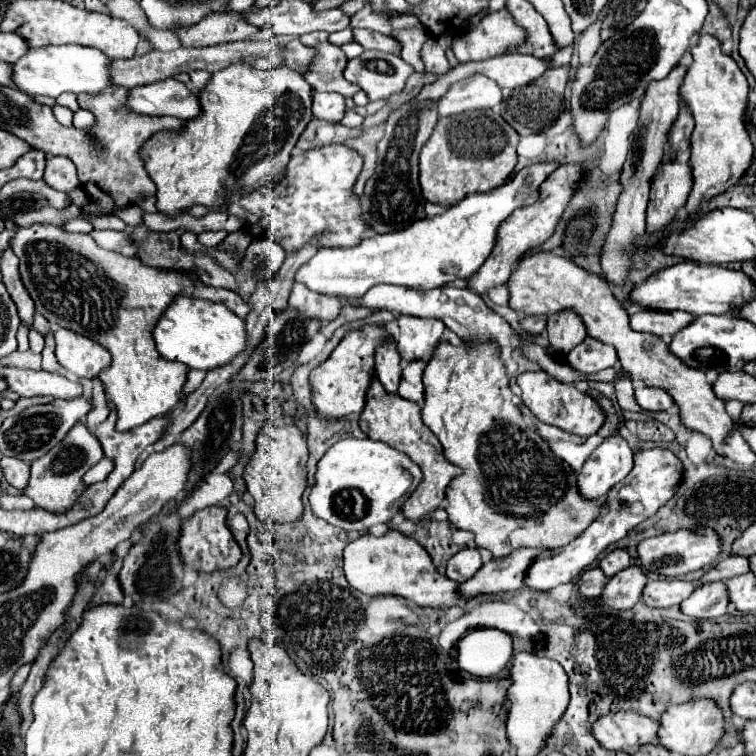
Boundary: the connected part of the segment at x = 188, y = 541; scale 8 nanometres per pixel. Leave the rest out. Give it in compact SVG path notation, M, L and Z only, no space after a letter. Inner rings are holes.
M210 506L196 512L192 518L184 520L182 536L180 536L180 552L184 564L192 564L196 570L212 572L212 570L226 570L234 568L242 556L240 546L236 544L232 532L226 526L226 510L220 506Z

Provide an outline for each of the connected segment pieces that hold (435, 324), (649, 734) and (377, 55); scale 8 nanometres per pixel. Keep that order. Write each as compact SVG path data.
M398 316L400 336L398 352L404 360L428 358L428 352L442 340L446 330L442 320L436 318L416 318L416 316Z
M610 712L610 716L602 716L592 728L594 738L608 750L624 750L624 752L636 752L642 744L650 744L658 738L660 724L648 716L636 714L636 712Z
M364 50L358 58L348 60L344 78L358 84L370 100L380 100L402 92L412 72L414 68L396 54Z

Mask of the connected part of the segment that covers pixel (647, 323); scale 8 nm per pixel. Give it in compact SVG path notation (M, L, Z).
M640 310L630 316L630 326L638 332L650 332L656 336L674 336L678 330L686 328L694 316L684 311Z

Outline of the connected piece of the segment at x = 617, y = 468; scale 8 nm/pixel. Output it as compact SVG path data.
M612 434L590 454L578 474L578 488L590 500L602 498L632 470L632 450L622 434Z

